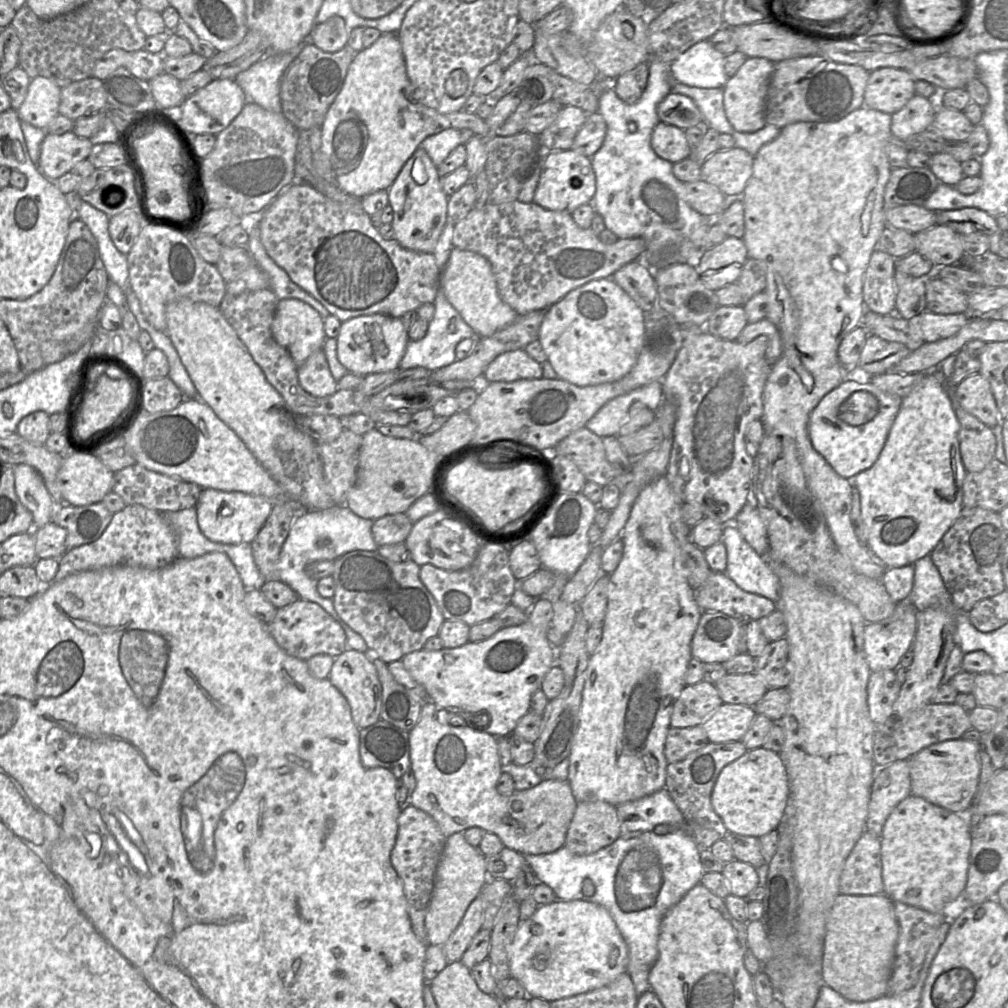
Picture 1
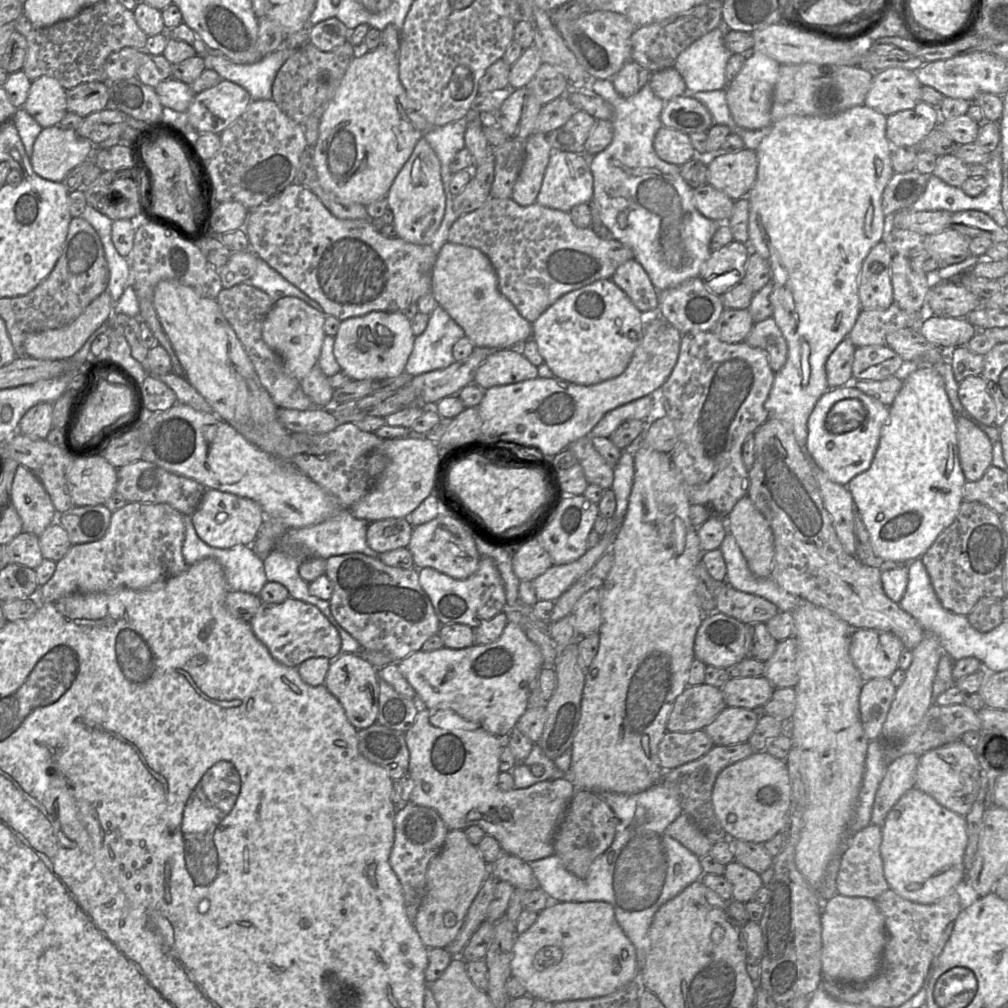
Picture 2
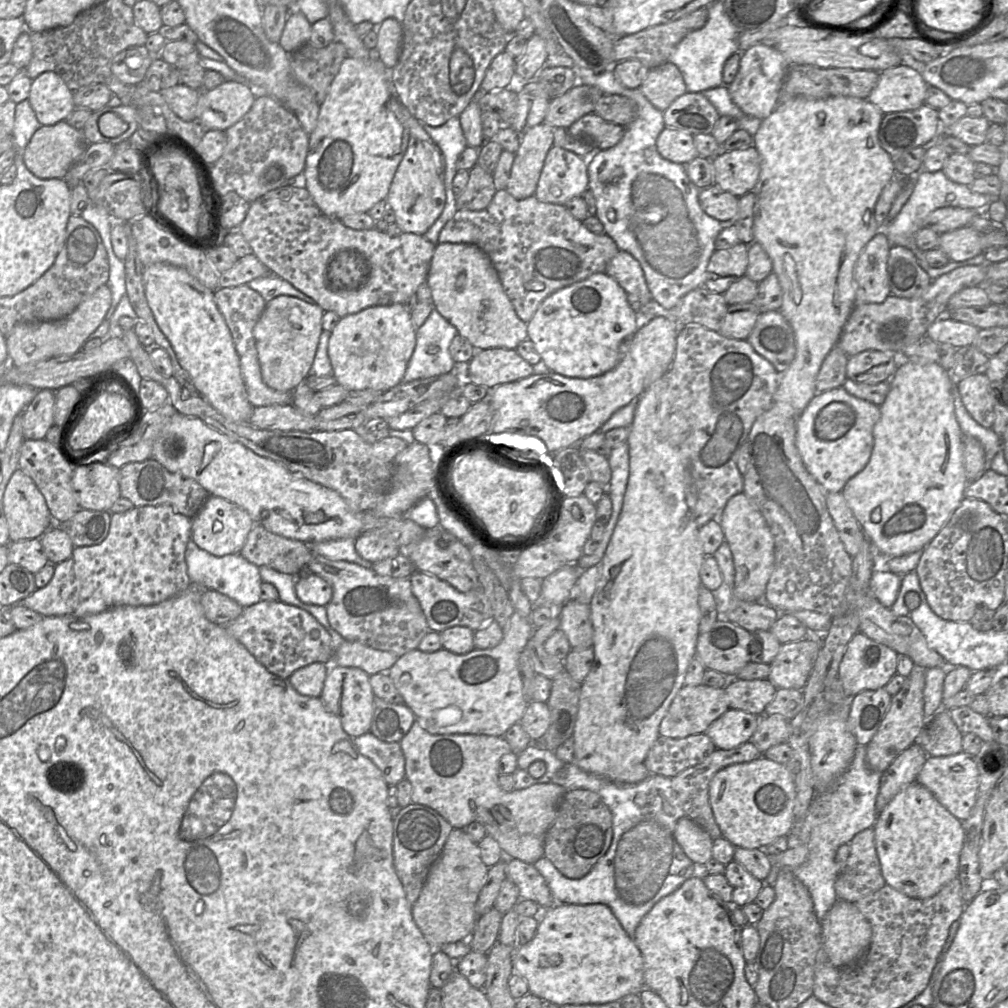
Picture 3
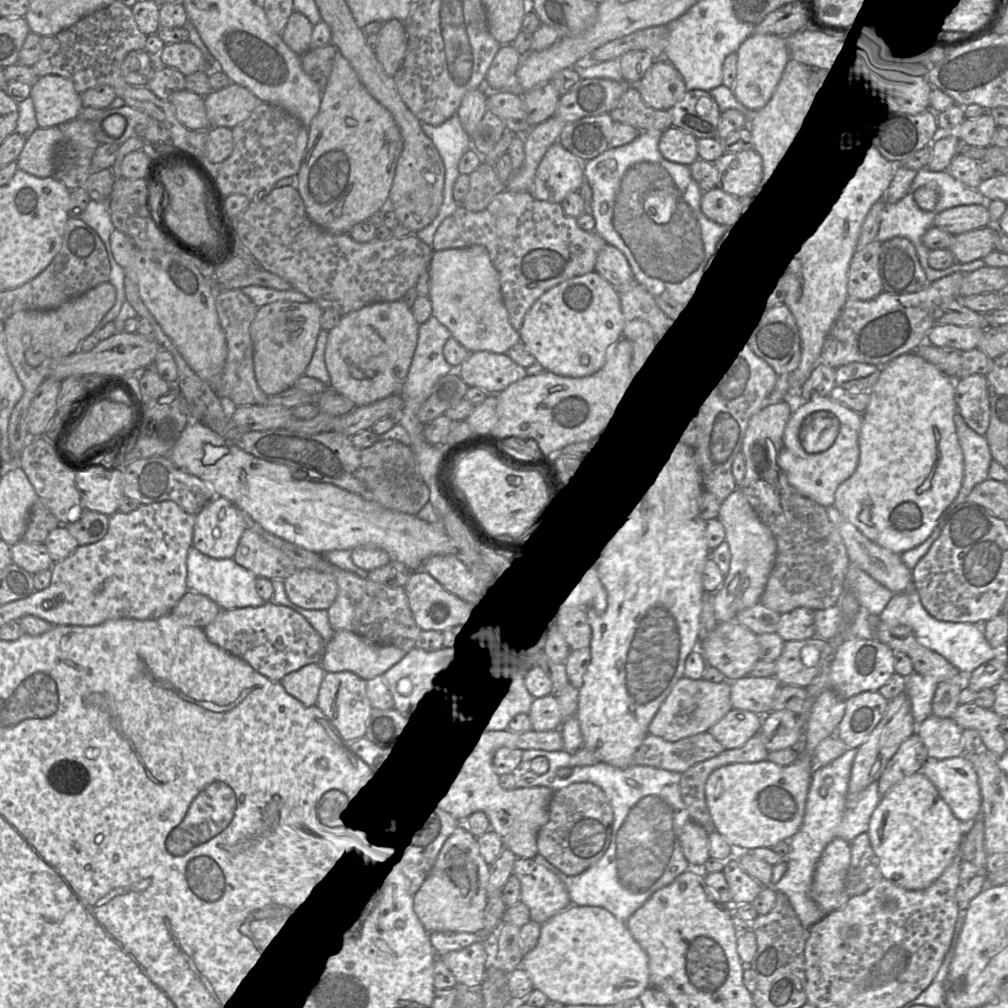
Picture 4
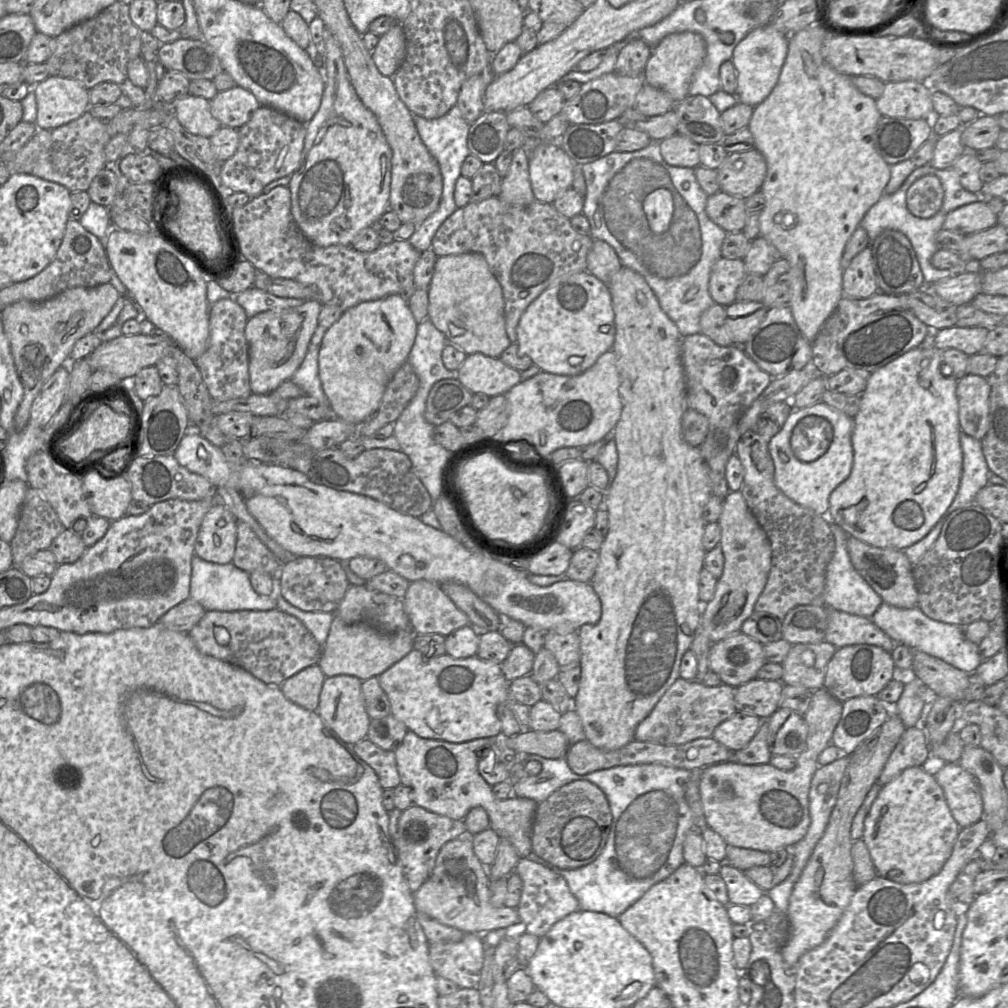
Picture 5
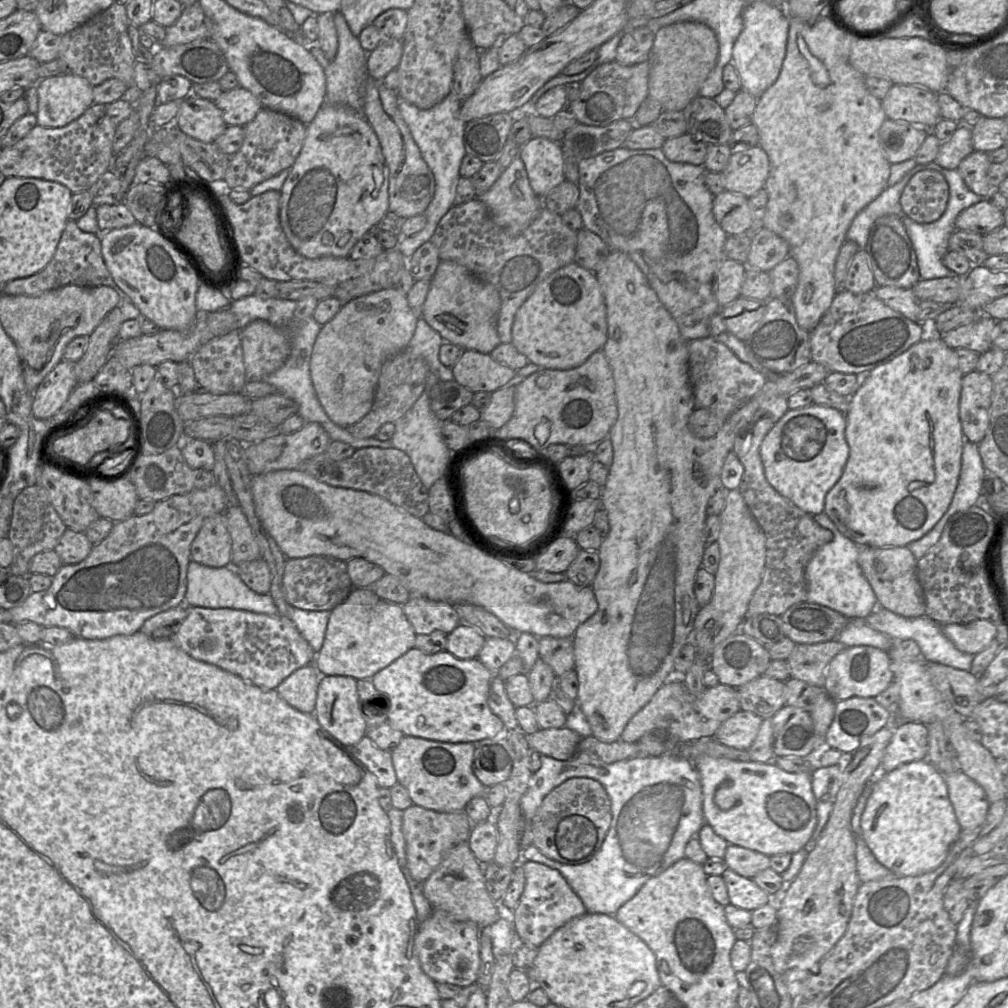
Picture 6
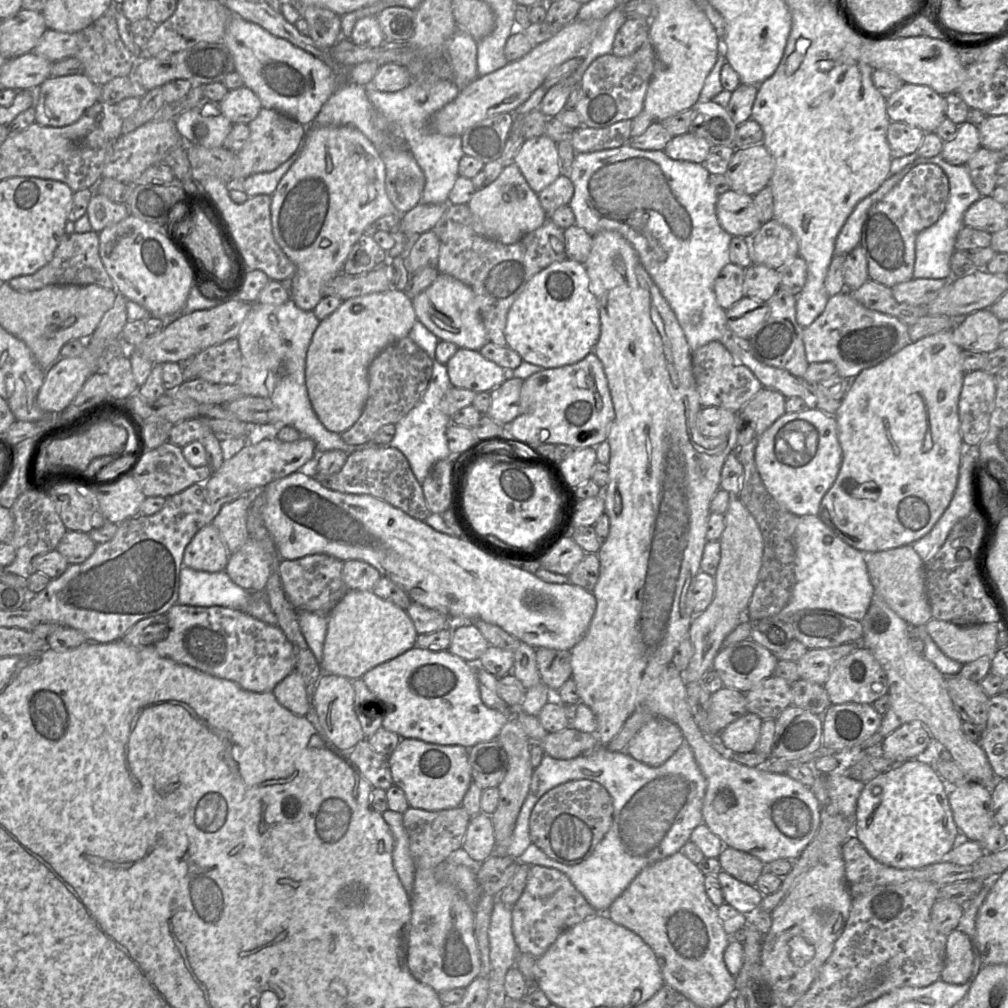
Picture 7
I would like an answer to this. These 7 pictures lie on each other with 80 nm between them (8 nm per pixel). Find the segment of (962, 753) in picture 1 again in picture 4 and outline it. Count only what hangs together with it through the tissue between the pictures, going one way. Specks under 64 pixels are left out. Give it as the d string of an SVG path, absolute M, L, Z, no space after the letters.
M967 755L945 760L929 759L921 771L936 787L953 815L963 824L970 824L981 816L981 791L975 768Z

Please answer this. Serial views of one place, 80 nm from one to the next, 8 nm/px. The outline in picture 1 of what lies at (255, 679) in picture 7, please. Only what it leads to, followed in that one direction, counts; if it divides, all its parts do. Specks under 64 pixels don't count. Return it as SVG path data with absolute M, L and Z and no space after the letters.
M301 598L279 608L273 621L267 624L267 628L287 654L301 660L306 661L317 654L337 657L346 650L343 628L320 605Z

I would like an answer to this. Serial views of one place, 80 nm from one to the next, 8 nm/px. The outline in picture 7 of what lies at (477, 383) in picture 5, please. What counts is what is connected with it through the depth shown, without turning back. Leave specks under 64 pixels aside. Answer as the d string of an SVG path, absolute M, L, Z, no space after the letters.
M458 348L446 363L451 384L479 392L491 392L507 378L507 371L483 357L479 351Z

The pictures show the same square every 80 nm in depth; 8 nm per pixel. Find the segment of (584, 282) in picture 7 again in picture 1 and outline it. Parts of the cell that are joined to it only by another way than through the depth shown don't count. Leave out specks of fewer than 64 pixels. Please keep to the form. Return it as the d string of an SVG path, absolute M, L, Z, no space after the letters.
M612 278L592 280L571 290L547 309L538 340L547 360L558 375L557 379L563 379L576 386L614 382L629 373L647 344L645 312Z

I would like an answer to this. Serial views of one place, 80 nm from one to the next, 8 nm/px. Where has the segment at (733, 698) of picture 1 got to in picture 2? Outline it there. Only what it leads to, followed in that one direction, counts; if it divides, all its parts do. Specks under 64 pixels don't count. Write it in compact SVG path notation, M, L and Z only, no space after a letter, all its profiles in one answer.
M763 675L729 678L721 688L726 706L759 711L769 701L774 686Z

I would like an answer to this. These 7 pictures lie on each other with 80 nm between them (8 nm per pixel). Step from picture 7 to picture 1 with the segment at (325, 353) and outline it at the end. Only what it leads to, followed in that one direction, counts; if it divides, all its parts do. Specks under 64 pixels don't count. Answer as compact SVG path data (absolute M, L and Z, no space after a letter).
M384 314L350 318L341 324L337 336L337 357L348 372L362 376L398 370L410 340L408 329L401 318Z

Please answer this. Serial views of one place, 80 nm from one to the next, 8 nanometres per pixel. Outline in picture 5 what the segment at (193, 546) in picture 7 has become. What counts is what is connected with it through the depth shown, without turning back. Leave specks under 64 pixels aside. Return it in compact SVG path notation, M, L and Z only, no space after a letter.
M216 501L203 518L194 555L207 562L229 564L235 554L236 540L236 518L222 502Z

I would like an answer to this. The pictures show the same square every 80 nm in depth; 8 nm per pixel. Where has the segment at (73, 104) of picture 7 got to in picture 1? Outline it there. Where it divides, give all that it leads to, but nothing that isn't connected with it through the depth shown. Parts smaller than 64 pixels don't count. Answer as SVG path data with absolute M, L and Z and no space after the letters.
M46 77L31 79L17 115L21 122L45 130L59 115L61 89Z

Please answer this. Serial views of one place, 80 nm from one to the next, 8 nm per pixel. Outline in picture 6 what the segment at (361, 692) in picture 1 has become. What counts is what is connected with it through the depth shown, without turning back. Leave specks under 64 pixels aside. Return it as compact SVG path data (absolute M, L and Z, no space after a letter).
M321 676L314 716L321 727L345 747L357 744L368 731L359 708L357 680L350 676Z

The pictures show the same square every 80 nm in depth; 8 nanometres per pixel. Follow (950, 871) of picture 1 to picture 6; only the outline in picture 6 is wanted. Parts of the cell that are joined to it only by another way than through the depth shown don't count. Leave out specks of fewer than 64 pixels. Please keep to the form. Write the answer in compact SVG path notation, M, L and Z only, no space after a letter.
M927 760L880 775L861 816L861 837L876 860L895 876L916 876L938 868L958 838L959 826L944 776Z

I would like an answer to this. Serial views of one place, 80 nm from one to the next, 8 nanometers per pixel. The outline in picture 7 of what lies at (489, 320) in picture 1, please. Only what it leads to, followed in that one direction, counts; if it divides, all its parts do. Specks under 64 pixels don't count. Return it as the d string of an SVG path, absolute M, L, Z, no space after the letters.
M439 274L436 280L412 299L417 320L420 321L439 341L454 343L458 348L480 351L489 338L485 329L478 298L473 290L456 278Z

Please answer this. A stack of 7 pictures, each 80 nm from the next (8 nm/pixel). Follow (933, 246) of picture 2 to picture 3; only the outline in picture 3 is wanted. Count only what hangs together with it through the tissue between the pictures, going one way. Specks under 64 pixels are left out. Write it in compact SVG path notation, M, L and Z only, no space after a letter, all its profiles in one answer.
M970 226L940 234L940 248L953 262L972 259L984 253L981 246L982 234Z

